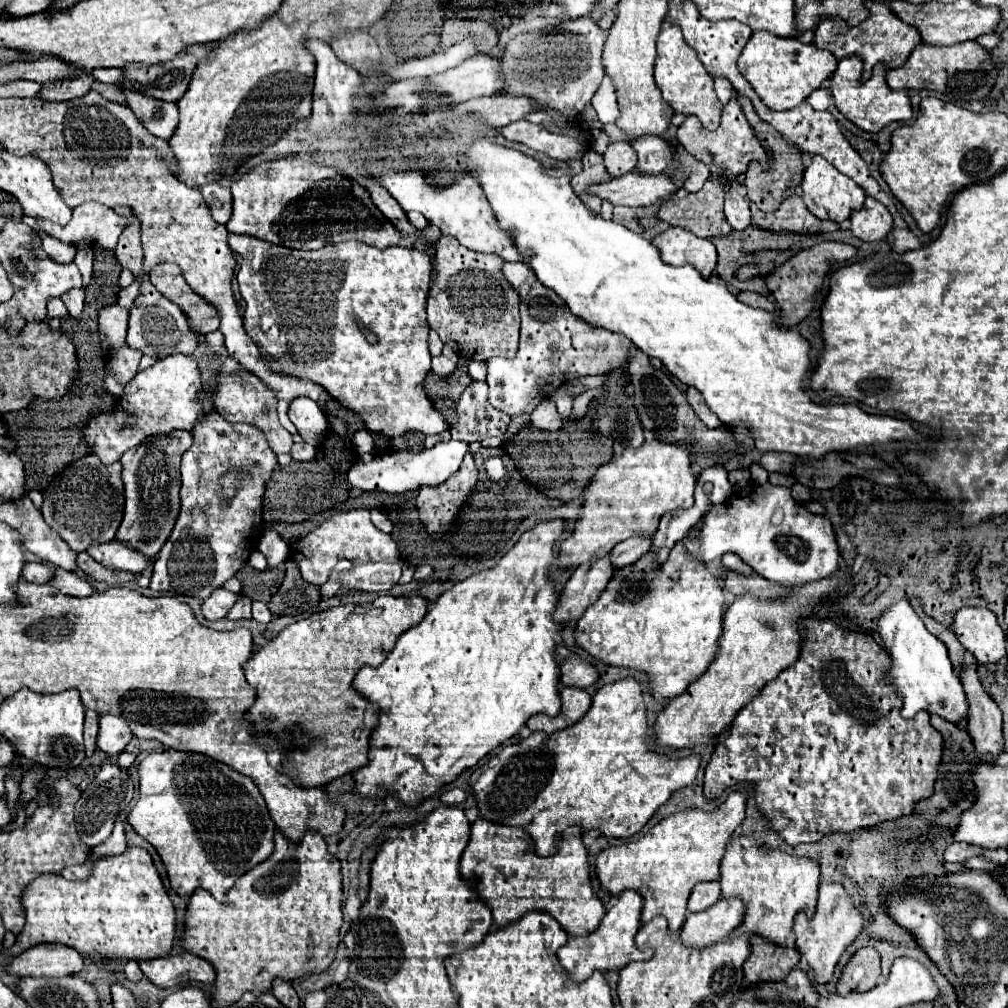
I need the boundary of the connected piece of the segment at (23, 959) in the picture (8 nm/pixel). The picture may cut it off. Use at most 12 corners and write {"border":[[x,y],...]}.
{"border":[[36,945],[6,969],[16,977],[80,973],[72,947]]}

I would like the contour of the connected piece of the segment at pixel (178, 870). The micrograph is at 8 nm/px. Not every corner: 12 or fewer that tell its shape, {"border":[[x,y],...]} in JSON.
{"border":[[200,753],[140,761],[128,823],[180,897],[226,903],[274,851],[250,777]]}

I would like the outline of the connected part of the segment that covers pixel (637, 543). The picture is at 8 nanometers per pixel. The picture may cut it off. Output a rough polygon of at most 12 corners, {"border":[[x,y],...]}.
{"border":[[630,537],[610,551],[614,569],[650,551],[648,537]]}

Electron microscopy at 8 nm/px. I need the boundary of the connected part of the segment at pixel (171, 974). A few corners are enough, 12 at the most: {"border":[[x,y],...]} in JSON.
{"border":[[192,953],[142,959],[160,989],[214,983],[214,967]]}

